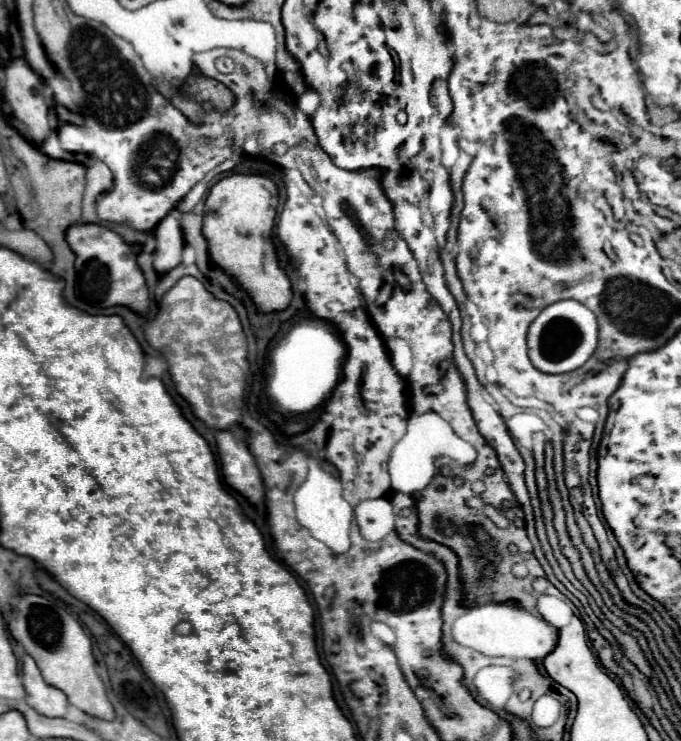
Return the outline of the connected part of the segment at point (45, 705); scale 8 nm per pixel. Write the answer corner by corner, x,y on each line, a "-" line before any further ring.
24,655
24,663
22,663
22,683
26,689
26,701
34,711
38,711
44,717
68,715
68,701
64,693
46,685
36,663
28,655

